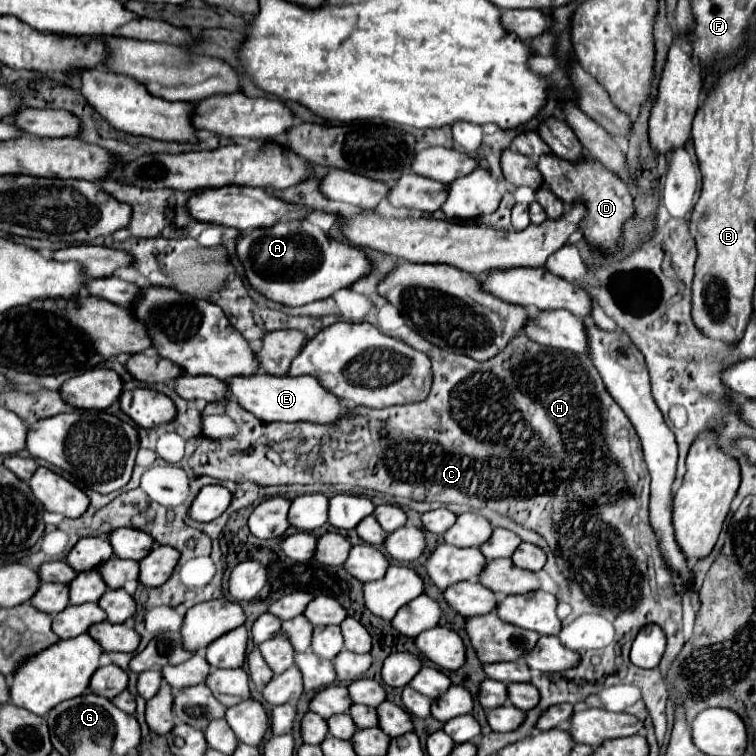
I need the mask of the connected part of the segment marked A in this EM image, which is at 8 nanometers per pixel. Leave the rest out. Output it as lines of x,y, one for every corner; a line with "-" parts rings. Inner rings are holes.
282,222
274,228
256,228
250,232
244,232
242,238
238,238
238,258
246,270
246,278
260,294
266,298
284,304
284,306
304,306
308,302
330,298
334,292
342,288
350,288
360,278
368,276
372,272
372,262
364,254
362,248
352,246
348,242
332,240
324,230
314,226
312,222

